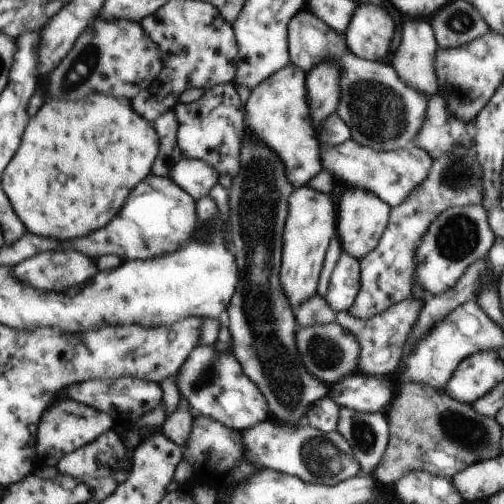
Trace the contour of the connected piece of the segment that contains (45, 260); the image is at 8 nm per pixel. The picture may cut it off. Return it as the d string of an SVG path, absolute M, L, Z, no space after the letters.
M41 252L24 259L13 268L20 282L40 290L56 292L84 284L96 272L96 262L80 252Z

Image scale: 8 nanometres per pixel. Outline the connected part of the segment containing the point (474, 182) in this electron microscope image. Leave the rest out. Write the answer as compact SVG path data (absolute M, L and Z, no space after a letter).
M474 143L454 145L448 152L433 157L426 178L397 207L390 209L387 227L378 246L359 259L360 290L348 310L352 316L368 320L412 294L418 270L418 248L428 227L450 207L483 204L482 170Z

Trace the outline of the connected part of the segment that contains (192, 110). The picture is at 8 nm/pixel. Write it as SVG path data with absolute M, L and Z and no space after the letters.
M222 83L205 89L203 97L191 103L180 103L172 110L177 118L179 127L177 128L178 146L184 157L196 159L209 164L215 169L220 177L228 174L234 178L241 169L241 145L245 134L245 104L241 101L234 84Z

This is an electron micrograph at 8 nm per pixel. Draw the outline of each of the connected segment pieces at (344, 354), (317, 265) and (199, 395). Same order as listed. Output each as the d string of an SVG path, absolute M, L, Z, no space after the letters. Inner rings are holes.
M334 321L325 325L302 328L297 332L296 342L298 346L296 348L302 356L304 366L310 374L313 374L327 386L338 382L346 375L358 372L361 346L354 334L347 331L341 324Z
M314 188L295 189L292 198L289 197L289 210L283 232L280 284L290 306L298 308L302 302L317 294L324 256L330 240L336 236L337 207L330 200L330 194L320 193Z
M218 340L210 345L197 346L190 352L174 378L179 393L189 402L193 412L216 420L232 430L244 430L270 420L263 392L245 375L232 348L228 350Z

